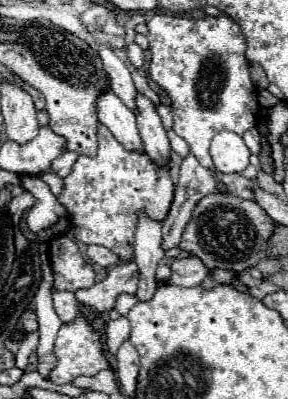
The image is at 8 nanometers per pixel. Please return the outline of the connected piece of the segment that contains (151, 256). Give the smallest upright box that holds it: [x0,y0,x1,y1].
[134,210,166,300]

